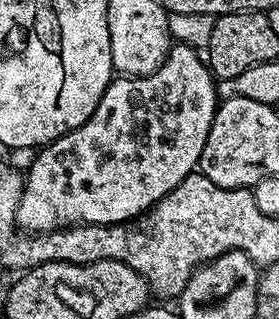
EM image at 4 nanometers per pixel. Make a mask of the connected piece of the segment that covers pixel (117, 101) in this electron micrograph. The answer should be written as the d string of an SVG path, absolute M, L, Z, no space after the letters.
M170 51L164 63L152 74L119 75L111 79L88 122L76 130L65 132L35 155L39 156L24 172L24 191L17 210L17 227L23 233L45 234L80 224L133 221L133 216L141 217L199 167L220 95L214 89L216 77L207 61L203 57L201 60L198 54L185 56L177 52Z

